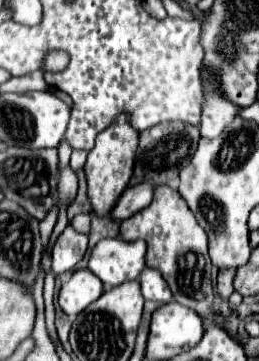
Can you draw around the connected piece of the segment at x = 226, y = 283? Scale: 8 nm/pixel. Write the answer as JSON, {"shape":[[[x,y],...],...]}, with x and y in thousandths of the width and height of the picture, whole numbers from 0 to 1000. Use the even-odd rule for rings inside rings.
{"shape":[[[876,742],[876,748],[846,748],[846,765],[838,765],[838,803],[853,814],[861,831],[876,831],[900,809],[900,765],[907,765],[907,748],[900,742]]]}

